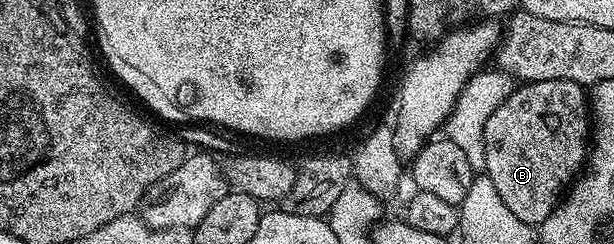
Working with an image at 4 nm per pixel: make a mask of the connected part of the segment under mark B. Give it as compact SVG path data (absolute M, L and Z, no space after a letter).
M540 80L539 82L528 82L519 85L504 100L504 104L500 104L500 108L496 108L496 112L492 112L492 116L488 116L488 124L484 124L484 156L486 157L485 177L492 180L496 192L500 192L500 196L504 200L504 204L508 204L508 208L512 212L512 216L516 216L520 220L524 220L524 224L538 228L542 222L549 216L562 201L568 187L579 177L580 171L583 169L584 163L588 158L588 139L592 134L592 114L588 109L588 94L583 86L576 84L572 80Z

